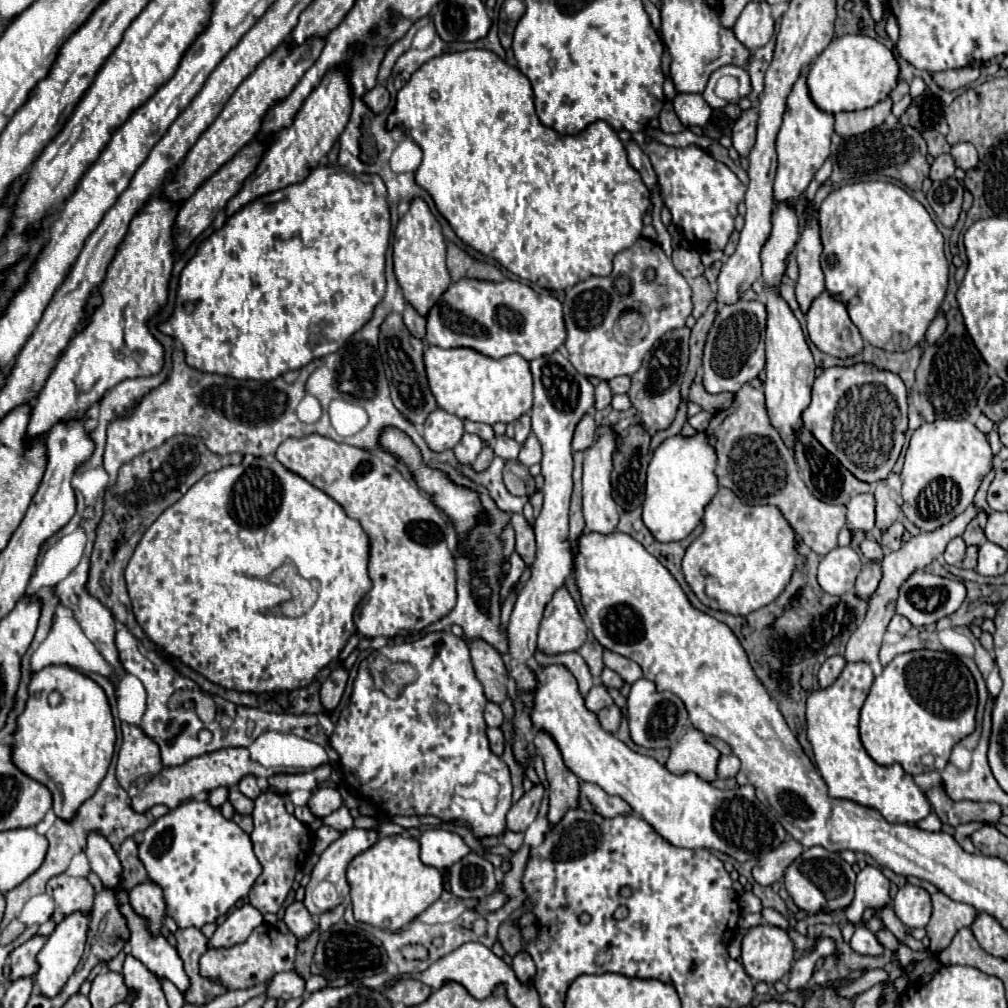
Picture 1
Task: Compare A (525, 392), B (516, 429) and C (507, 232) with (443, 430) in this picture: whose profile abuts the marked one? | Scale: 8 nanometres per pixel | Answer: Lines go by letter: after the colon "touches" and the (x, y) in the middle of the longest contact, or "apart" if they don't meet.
A: touches (450, 412)
B: apart
C: apart

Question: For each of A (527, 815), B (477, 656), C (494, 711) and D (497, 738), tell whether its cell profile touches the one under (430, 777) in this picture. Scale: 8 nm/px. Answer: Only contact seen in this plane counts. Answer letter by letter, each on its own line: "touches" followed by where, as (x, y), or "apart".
A: touches (506, 815)
B: touches (475, 673)
C: touches (484, 716)
D: touches (489, 744)

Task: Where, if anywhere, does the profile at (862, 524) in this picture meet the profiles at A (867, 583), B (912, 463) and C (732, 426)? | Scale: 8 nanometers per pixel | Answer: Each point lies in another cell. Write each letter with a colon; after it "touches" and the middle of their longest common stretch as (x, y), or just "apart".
A: apart
B: apart
C: touches (846, 514)

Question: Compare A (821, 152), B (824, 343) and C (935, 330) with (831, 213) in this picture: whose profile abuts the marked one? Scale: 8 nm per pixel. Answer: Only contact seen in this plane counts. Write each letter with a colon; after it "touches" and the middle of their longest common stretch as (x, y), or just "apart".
A: apart
B: touches (847, 313)
C: touches (928, 326)

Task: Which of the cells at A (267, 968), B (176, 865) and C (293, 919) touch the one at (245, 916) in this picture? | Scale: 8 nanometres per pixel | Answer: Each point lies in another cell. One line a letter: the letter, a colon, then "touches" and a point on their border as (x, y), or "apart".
A: touches (238, 942)
B: touches (231, 909)
C: apart

